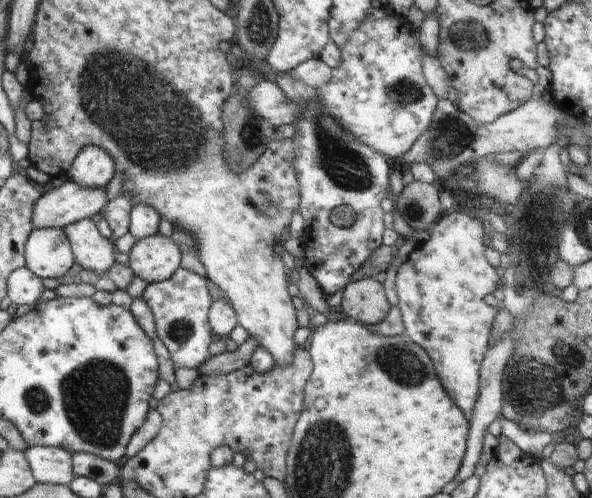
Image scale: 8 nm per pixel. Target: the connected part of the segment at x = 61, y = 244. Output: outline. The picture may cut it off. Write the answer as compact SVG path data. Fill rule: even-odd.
M36 227L27 245L27 262L28 267L42 279L66 276L77 262L66 230Z

